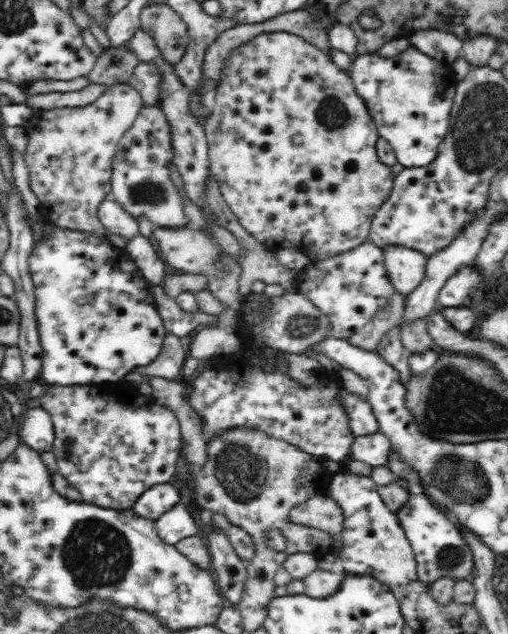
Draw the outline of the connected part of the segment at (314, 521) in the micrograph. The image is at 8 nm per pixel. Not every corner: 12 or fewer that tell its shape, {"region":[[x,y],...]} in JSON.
{"region":[[330,494],[312,495],[290,517],[328,531],[339,556],[343,513]]}

